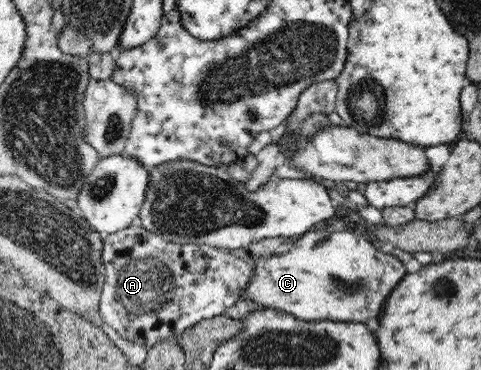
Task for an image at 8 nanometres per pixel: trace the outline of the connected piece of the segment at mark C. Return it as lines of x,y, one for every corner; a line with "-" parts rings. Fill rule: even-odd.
351,230
333,231
315,243
315,233
303,234
287,247
269,257
253,257
253,273
249,285
240,293
240,299
257,304
260,308
283,310
304,321
343,321
374,325
385,298
407,275
402,263
391,255
377,251
372,242

